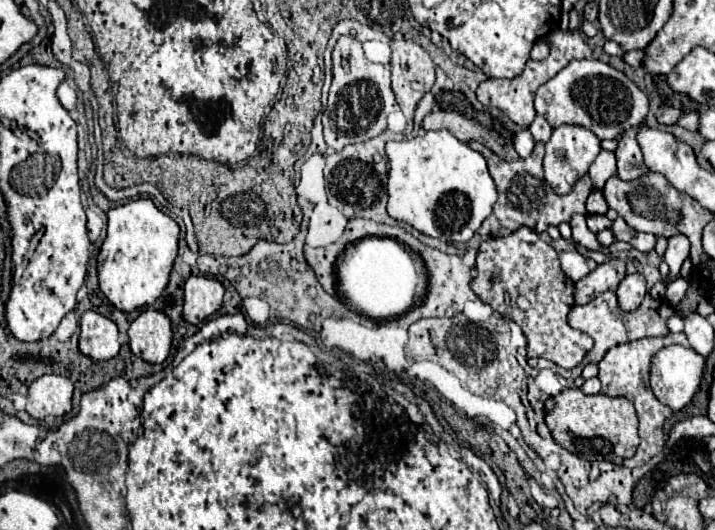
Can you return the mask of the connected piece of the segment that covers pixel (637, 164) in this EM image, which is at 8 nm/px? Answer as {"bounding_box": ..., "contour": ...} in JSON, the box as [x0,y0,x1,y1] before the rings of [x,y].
{"bounding_box":[615,124,647,180],"contour":[[[639,124],[639,126],[631,126],[629,130],[625,130],[621,140],[619,140],[619,146],[615,150],[617,176],[621,180],[635,180],[647,172],[645,162],[643,162],[643,154],[641,154],[639,142],[637,142],[637,132],[641,128],[643,126]]]}

